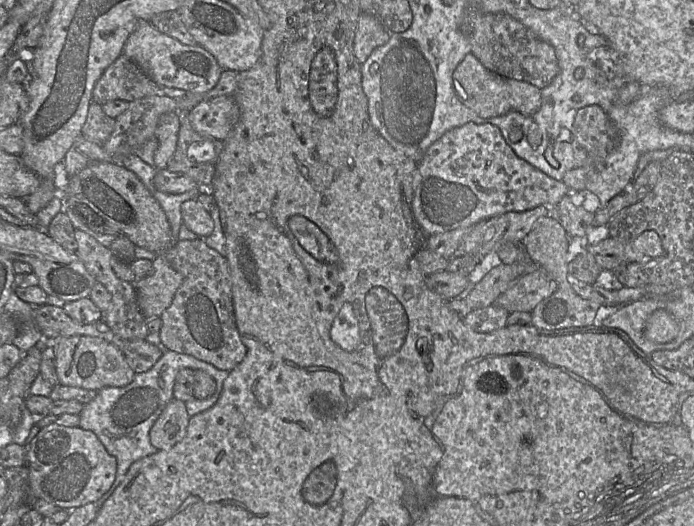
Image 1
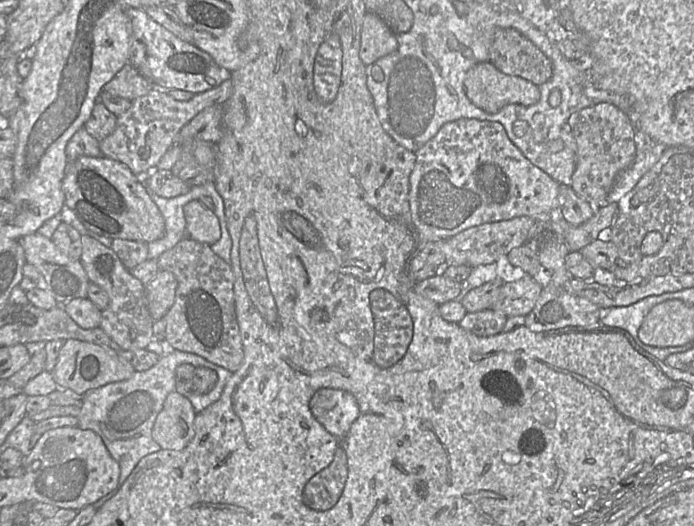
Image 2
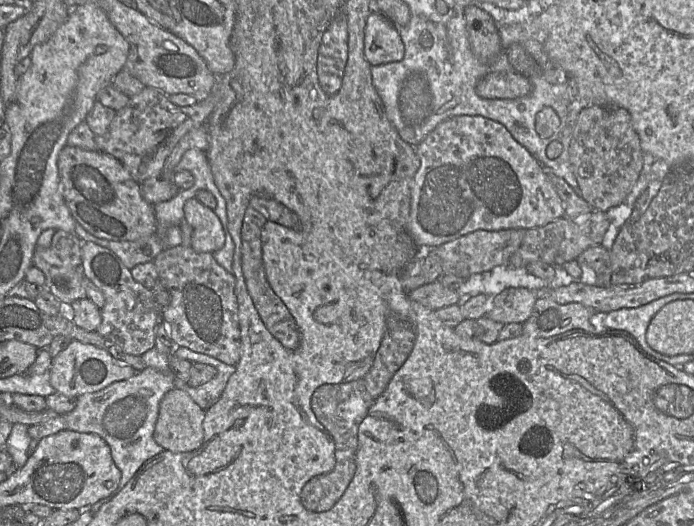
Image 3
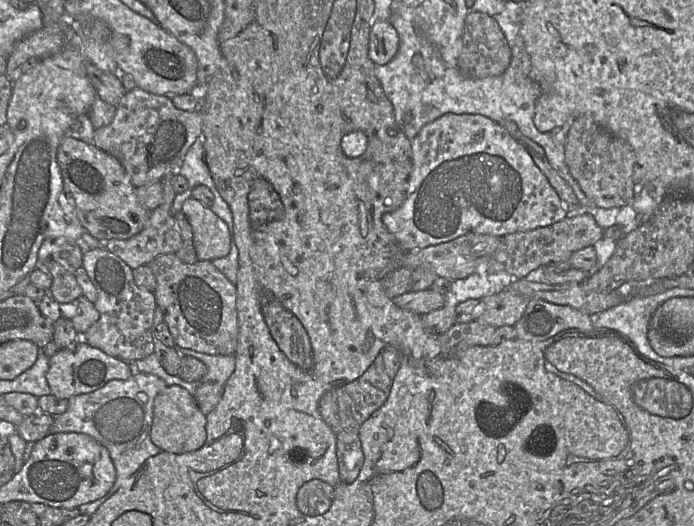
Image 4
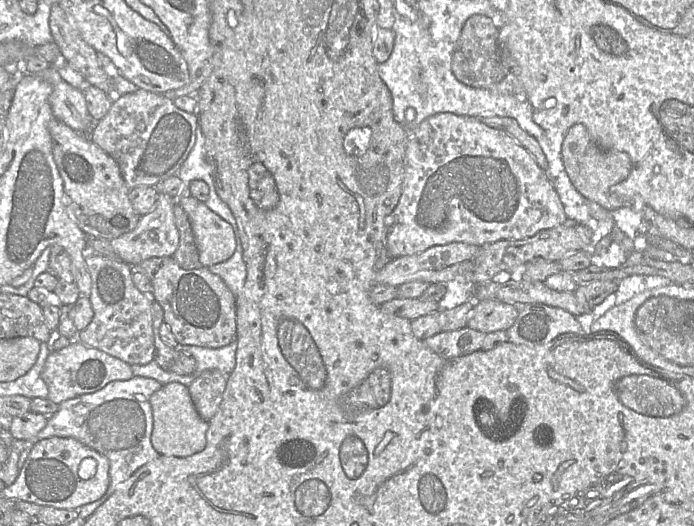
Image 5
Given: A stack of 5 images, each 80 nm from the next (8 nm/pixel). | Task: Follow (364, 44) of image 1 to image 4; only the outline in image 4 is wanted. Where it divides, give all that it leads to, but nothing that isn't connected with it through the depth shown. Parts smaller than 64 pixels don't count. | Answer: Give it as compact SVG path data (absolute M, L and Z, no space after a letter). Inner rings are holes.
M373 21L368 54L375 65L385 65L396 55L399 48L399 36L396 29L388 21Z

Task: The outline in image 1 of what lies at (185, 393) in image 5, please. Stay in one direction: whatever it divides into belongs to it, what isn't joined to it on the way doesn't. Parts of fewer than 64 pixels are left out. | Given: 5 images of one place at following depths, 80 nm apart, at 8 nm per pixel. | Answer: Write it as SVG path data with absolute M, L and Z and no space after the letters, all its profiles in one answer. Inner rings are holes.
M173 398L149 432L151 444L158 450L172 448L185 437L190 418L185 402Z

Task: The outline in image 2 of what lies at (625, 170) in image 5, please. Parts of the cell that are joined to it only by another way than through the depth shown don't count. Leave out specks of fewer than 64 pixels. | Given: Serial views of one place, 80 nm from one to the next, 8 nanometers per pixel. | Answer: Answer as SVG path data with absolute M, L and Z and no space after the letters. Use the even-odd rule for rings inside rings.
M602 102L583 108L568 120L577 146L577 163L570 187L581 199L599 207L606 201L617 177L635 159L636 145L631 114Z

